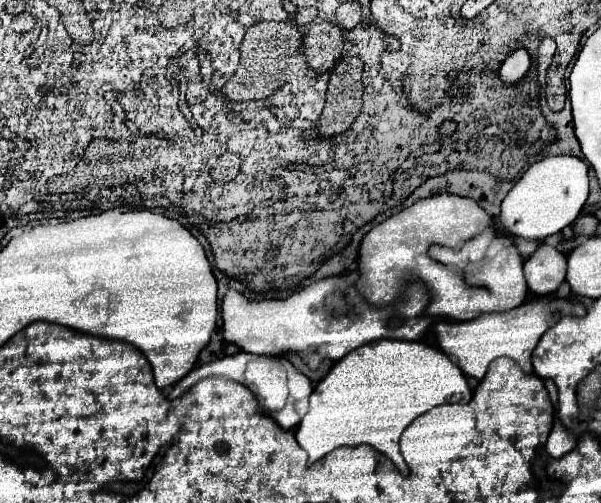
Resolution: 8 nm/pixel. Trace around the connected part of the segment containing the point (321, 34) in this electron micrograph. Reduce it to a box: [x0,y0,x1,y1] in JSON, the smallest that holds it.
[305,22,341,74]

